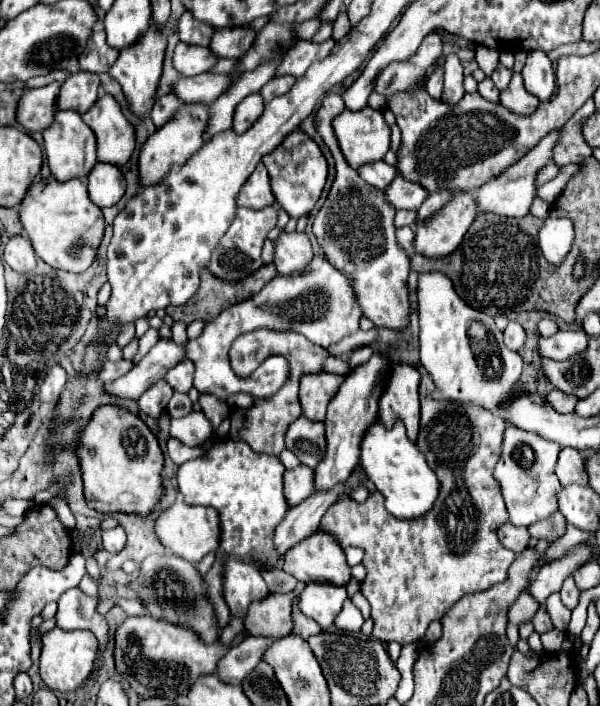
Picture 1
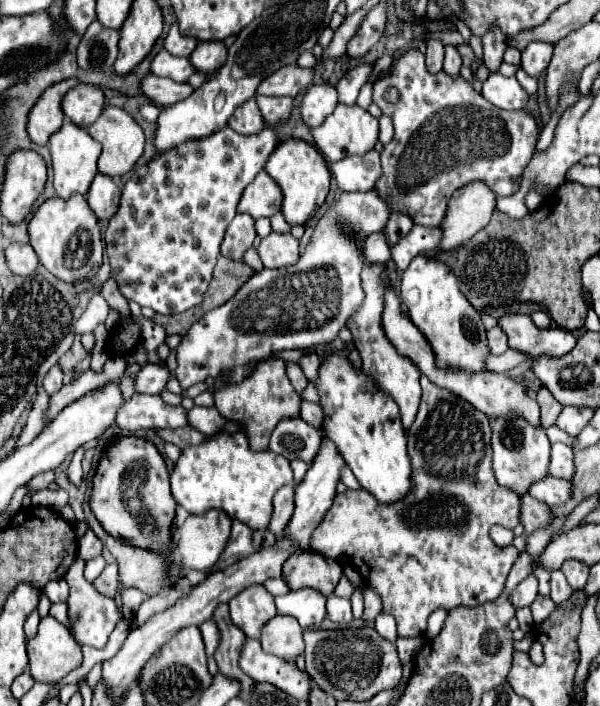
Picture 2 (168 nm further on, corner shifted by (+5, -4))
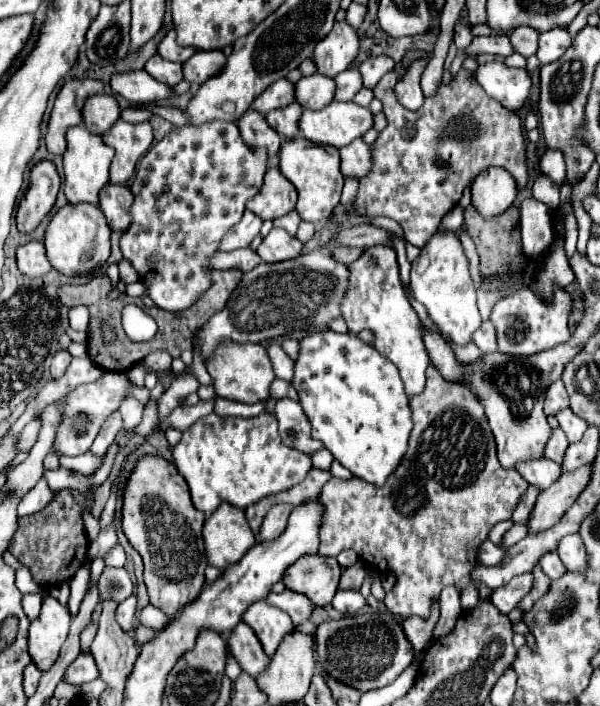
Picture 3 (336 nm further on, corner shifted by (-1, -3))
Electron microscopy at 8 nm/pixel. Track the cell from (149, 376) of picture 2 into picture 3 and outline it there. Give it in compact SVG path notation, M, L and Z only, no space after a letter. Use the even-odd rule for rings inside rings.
M105 371L105 375L93 383L85 383L85 385L79 385L77 389L69 391L65 397L63 397L63 419L57 427L57 435L55 435L55 441L53 441L53 447L51 451L57 453L57 455L81 455L81 453L87 453L93 439L97 437L99 433L99 427L103 425L103 421L119 409L125 393L127 393L127 387L129 387L129 379L127 379L127 373L117 373L117 371Z

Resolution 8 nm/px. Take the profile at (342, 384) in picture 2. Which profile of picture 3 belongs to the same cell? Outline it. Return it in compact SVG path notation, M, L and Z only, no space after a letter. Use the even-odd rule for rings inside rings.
M331 329L317 331L301 339L299 347L301 351L295 361L295 375L291 385L295 387L299 403L311 423L313 439L319 439L325 449L329 449L331 455L355 477L383 485L405 455L409 433L413 429L409 399L403 391L403 381L397 367L389 359L383 359L375 347L359 341L351 333L335 333Z

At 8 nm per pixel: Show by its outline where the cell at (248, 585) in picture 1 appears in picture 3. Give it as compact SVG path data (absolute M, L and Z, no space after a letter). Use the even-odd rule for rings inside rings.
M265 601L253 603L245 611L243 621L255 631L255 635L259 637L259 641L263 645L263 651L269 657L273 657L273 653L277 651L283 637L295 631L295 625L285 615L285 611L281 611L279 607L267 605Z

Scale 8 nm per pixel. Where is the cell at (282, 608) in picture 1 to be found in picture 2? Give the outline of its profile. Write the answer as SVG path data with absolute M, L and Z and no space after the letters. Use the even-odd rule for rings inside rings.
M277 614L261 630L261 646L265 652L277 654L285 660L295 660L303 652L303 628L293 616Z

